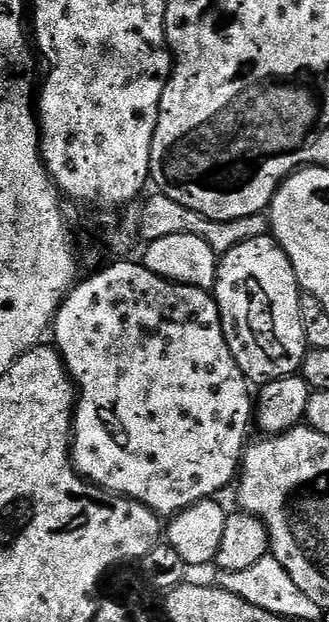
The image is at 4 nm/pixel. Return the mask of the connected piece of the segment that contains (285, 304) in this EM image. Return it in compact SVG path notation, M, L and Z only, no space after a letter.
M265 235L243 241L229 253L223 254L216 266L214 296L216 306L220 309L220 326L230 347L230 355L234 355L238 367L249 382L263 383L279 377L291 377L299 370L303 356L309 350L300 319L302 290L296 282L294 267L286 251L277 243L275 237Z

